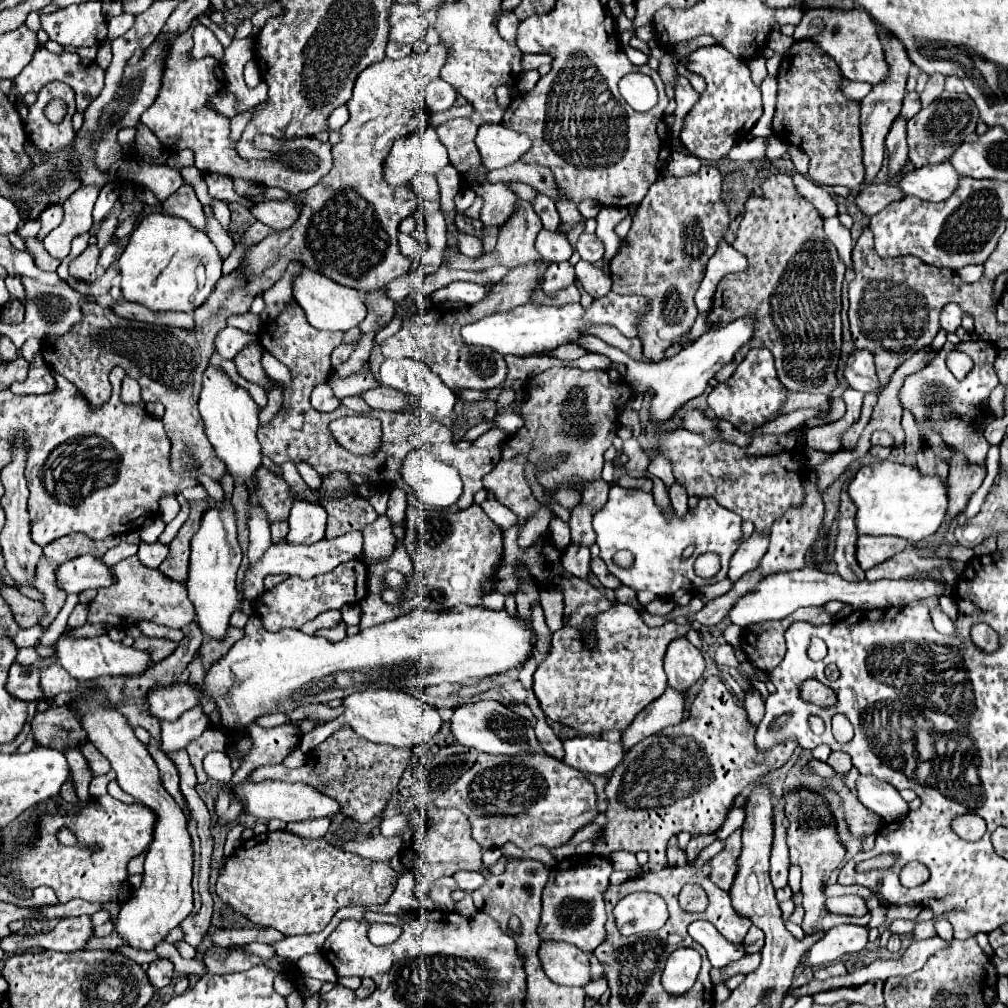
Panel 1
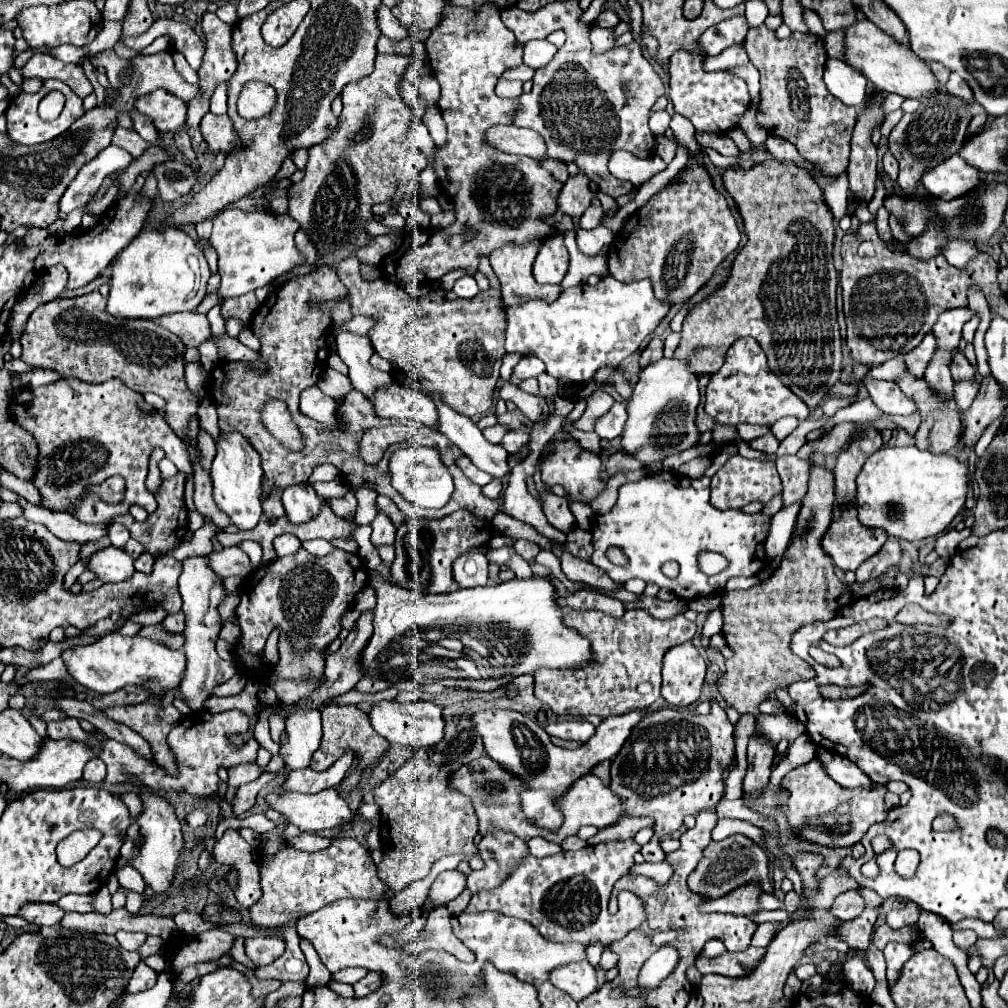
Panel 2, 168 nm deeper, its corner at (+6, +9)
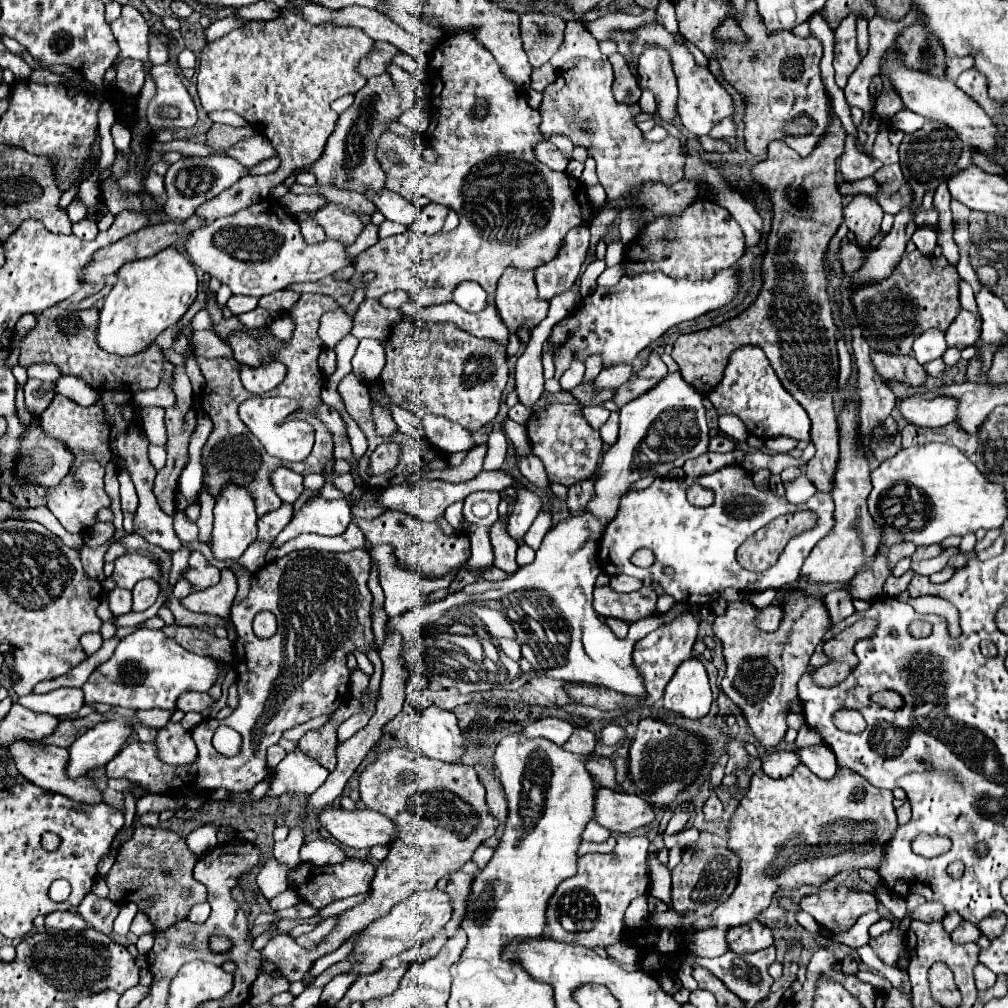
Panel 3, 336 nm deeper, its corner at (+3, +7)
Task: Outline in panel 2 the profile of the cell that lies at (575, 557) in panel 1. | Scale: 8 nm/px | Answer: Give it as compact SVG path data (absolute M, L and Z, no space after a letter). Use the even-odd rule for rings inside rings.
M544 486L544 490L538 492L538 494L540 494L542 510L544 510L548 522L550 522L554 528L562 530L562 532L570 532L570 530L574 528L574 522L576 522L576 520L574 520L570 508L568 508L568 500L552 494L548 486Z

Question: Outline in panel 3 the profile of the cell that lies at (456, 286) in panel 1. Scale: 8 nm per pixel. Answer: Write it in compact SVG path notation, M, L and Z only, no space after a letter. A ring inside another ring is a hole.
M463 282L461 288L453 292L453 302L467 312L479 312L487 304L487 294L475 282Z

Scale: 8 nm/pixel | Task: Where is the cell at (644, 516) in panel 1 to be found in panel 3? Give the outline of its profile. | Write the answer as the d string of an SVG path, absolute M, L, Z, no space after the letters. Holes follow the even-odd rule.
M725 466L709 476L701 476L701 486L715 494L715 502L707 508L693 506L687 500L687 488L691 486L691 482L693 478L655 478L649 488L631 490L627 492L627 496L623 496L619 504L619 516L615 516L615 520L607 524L607 532L603 532L599 548L603 572L607 572L609 576L627 574L637 580L649 578L659 582L661 588L675 598L675 602L705 606L715 602L719 598L719 592L725 588L735 588L741 592L767 588L777 590L783 584L797 580L803 560L833 526L833 500L829 494L817 492L805 504L795 506L771 492L757 490L751 476L741 466ZM801 510L811 510L817 514L815 528L791 536L773 568L767 568L763 572L747 572L737 562L737 548L751 534L755 534L777 516ZM641 548L649 548L655 554L653 566L639 568L631 562L631 556ZM665 566L671 566L675 570L675 578L663 574Z

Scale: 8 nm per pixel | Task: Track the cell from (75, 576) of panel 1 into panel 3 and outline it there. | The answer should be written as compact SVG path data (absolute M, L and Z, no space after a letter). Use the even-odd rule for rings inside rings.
M123 554L115 560L115 570L113 570L113 582L117 588L133 590L133 586L143 580L143 578L159 578L159 566L153 558L143 556L143 554Z

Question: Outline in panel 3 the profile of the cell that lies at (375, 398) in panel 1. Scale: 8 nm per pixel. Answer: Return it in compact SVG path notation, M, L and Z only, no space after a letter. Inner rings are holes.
M423 414L421 424L423 424L425 434L431 440L431 444L449 452L449 454L459 452L459 450L471 450L475 446L469 430L447 420L445 416Z

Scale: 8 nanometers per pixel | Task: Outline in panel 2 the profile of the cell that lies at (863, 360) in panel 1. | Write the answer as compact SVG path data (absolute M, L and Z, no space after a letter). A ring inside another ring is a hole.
M864 376L862 384L868 388L872 402L886 414L898 414L898 416L908 416L916 412L916 404L912 398L908 398L894 382L884 382L884 380L872 380Z

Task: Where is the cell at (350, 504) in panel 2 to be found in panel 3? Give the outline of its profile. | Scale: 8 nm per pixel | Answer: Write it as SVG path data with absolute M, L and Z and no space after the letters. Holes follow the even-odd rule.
M389 508L383 510L383 514L379 514L377 518L353 516L353 524L357 524L365 532L371 544L393 544L399 562L405 564L409 570L421 568L425 578L441 578L469 556L467 532L451 532L451 536L447 536L445 532L439 532L439 524L435 522L423 522L417 516L407 516Z

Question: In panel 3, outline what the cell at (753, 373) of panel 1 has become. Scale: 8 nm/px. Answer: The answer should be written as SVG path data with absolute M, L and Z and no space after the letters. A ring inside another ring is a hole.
M743 346L731 354L731 360L725 368L723 380L707 394L707 400L713 404L717 414L735 414L743 420L749 434L757 438L771 438L777 434L787 434L797 440L809 438L811 422L807 420L807 412L797 400L783 388L773 368L767 364L767 356L763 356L761 348Z

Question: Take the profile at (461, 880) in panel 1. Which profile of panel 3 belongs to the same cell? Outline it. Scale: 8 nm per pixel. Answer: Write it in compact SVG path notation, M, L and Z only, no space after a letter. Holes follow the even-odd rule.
M427 890L427 892L415 892L411 894L405 902L397 904L387 916L371 922L363 934L359 944L353 948L353 952L361 952L365 954L365 962L363 964L355 964L355 972L361 974L371 974L377 972L381 968L381 962L391 958L391 956L399 956L403 950L413 948L423 944L425 940L433 938L453 916L453 902L449 898L447 892L443 890Z

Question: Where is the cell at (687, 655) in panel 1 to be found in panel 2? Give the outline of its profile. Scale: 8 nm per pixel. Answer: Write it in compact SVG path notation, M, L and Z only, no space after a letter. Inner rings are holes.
M684 642L664 656L662 676L662 698L672 706L690 706L700 700L706 662L692 642Z

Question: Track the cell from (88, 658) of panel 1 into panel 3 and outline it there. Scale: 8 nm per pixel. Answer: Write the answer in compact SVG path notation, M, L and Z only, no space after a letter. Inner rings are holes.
M139 628L133 634L121 638L113 656L103 664L103 670L95 672L95 684L85 682L83 692L85 692L85 702L105 702L105 704L115 704L115 706L135 708L135 710L151 710L151 708L175 710L175 702L183 692L189 690L207 692L213 686L215 678L217 678L217 664L211 658L187 652L173 638L165 638L161 630Z

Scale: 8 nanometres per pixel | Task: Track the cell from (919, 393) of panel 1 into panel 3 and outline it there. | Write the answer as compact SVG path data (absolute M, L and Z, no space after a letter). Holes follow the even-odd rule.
M935 328L923 332L913 344L913 356L915 356L915 360L919 360L919 364L931 362L931 360L943 356L945 350L947 350L947 344L945 344L943 332L939 332Z

